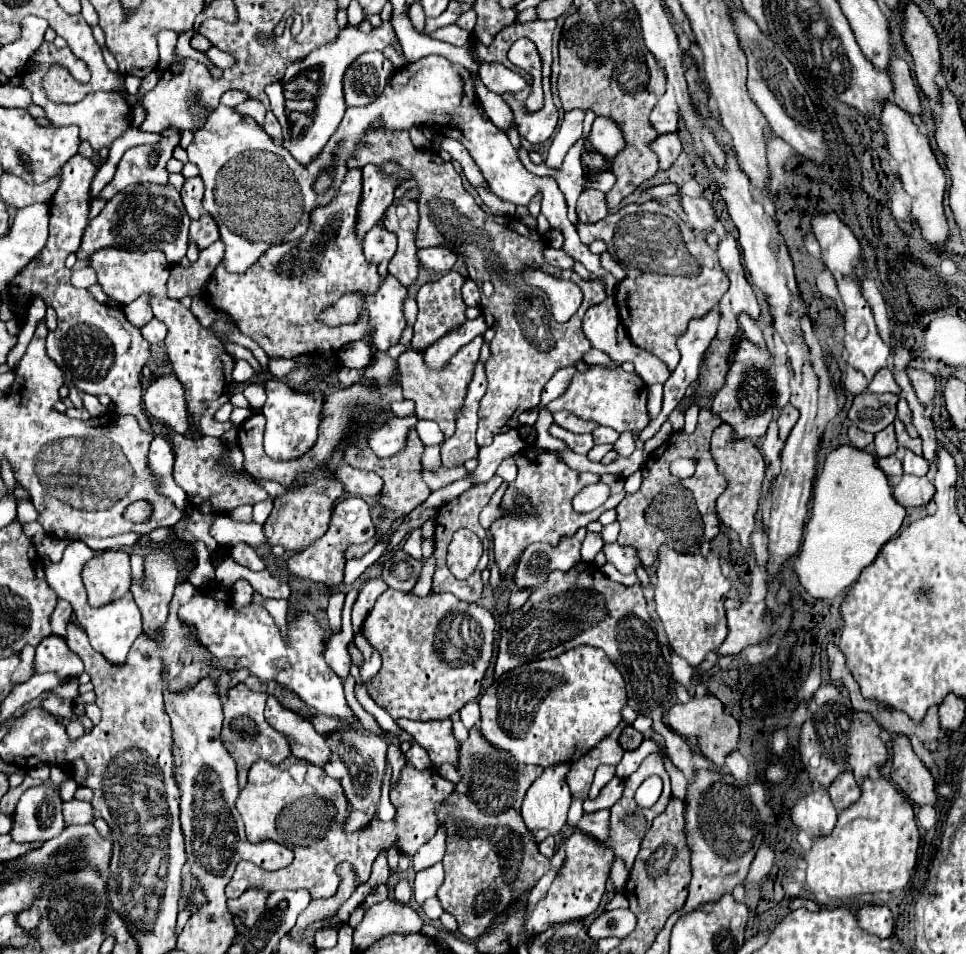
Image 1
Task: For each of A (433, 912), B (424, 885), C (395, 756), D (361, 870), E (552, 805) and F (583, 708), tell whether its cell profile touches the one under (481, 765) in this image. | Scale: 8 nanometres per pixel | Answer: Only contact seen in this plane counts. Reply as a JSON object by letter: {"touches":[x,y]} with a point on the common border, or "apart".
{"A":{"touches":[440,904]},"B":{"touches":[442,880]},"C":"apart","D":{"touches":[439,802]},"E":{"touches":[527,790]},"F":{"touches":[506,751]}}

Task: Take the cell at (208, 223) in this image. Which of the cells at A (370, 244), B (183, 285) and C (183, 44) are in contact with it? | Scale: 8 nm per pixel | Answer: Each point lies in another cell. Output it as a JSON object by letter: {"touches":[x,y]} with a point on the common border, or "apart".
{"A":"apart","B":{"touches":[210,244]},"C":"apart"}

